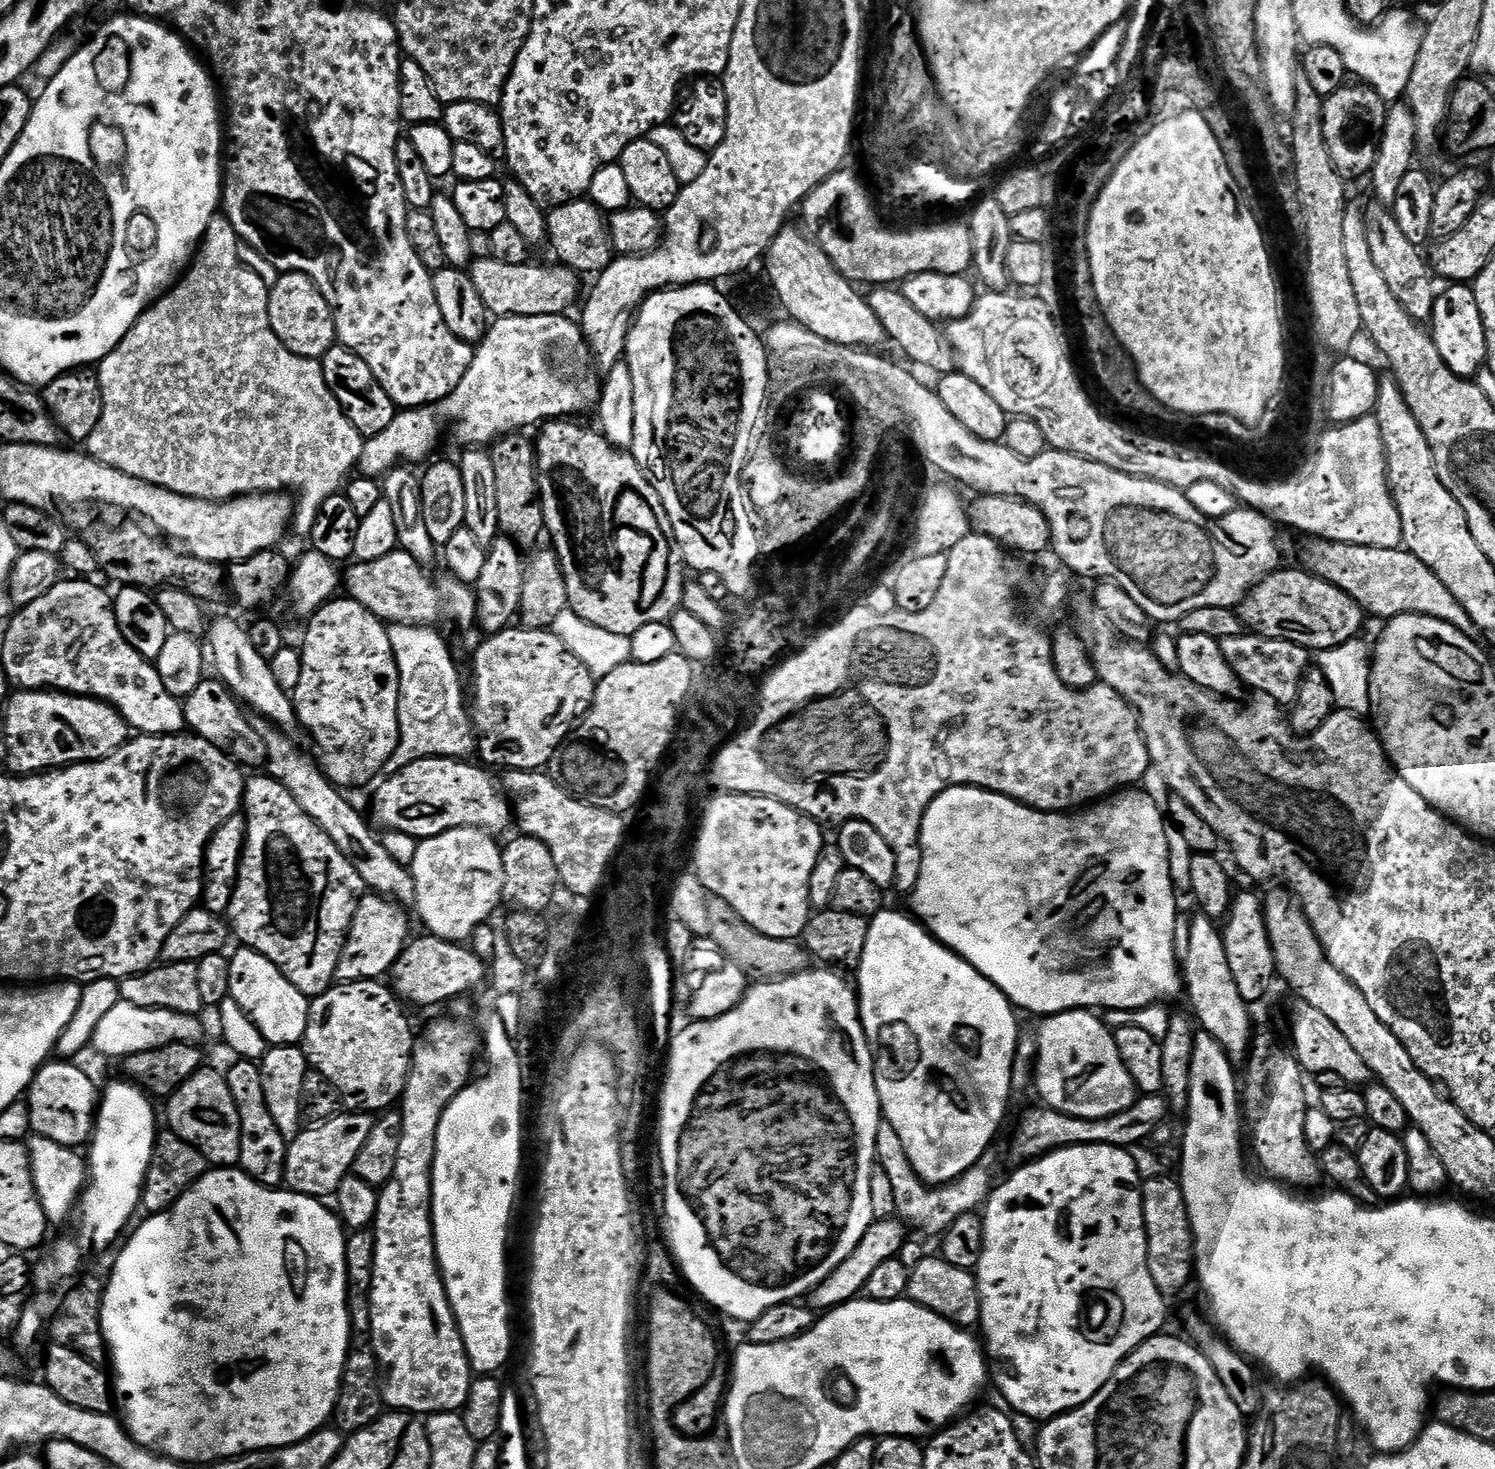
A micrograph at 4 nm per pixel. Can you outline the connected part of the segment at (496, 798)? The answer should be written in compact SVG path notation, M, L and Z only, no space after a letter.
M431 756L385 775L375 785L376 793L372 796L375 823L380 823L384 830L414 836L417 841L454 828L480 828L483 832L501 834L513 827L514 808L497 777L495 780L493 773L479 763L468 762L464 758Z

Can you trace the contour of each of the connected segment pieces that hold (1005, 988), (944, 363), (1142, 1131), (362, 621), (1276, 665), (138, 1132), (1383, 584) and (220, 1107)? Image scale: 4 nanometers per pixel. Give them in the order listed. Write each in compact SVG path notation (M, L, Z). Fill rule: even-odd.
M965 786L965 787L962 787L962 788L948 788L948 789L947 789L947 790L946 790L946 791L944 791L944 792L943 792L943 793L942 793L942 794L938 794L938 798L934 798L934 802L930 802L930 806L929 806L929 807L928 807L928 809L927 809L927 810L926 810L926 814L925 814L925 815L924 815L924 817L923 817L923 818L922 818L922 826L921 826L921 827L920 827L920 849L921 849L921 850L922 850L922 874L921 874L921 875L920 875L920 877L919 877L919 878L918 878L918 882L917 882L917 883L916 883L916 888L915 888L915 890L913 890L913 891L912 891L912 892L911 892L911 894L910 894L910 900L912 900L912 908L913 908L913 909L912 909L912 908L911 908L911 911L912 911L912 912L913 912L913 913L914 913L914 916L915 916L915 919L917 919L917 920L919 920L919 921L921 921L921 922L922 922L922 923L923 923L923 925L924 925L924 927L925 927L925 928L927 928L927 929L928 929L928 931L929 931L929 932L931 932L931 933L932 933L932 935L933 935L933 936L935 936L935 937L936 937L936 939L937 939L937 940L939 940L939 941L940 941L940 943L941 943L941 944L943 944L943 945L944 945L944 947L946 947L946 948L949 948L949 950L951 950L951 951L952 951L952 952L957 952L957 954L959 954L959 956L961 956L961 957L962 957L962 958L963 958L963 959L964 959L964 960L965 960L965 961L966 961L966 962L970 962L970 966L972 966L972 967L976 967L976 968L977 968L977 969L978 969L978 970L979 970L979 971L980 971L980 972L981 972L981 974L982 974L982 975L984 975L984 976L985 976L985 978L987 978L987 979L989 979L989 980L990 980L990 982L992 982L992 983L993 983L993 984L994 984L994 986L996 986L996 987L997 987L997 988L998 988L998 990L1000 990L1000 991L1001 991L1001 992L1002 992L1002 994L1004 994L1004 995L1005 995L1005 996L1006 996L1006 998L1007 998L1007 999L1008 999L1008 1000L1009 1000L1009 1002L1010 1002L1010 1003L1011 1003L1011 1004L1012 1004L1012 1005L1013 1005L1013 1006L1015 1006L1015 1007L1016 1007L1016 1008L1017 1008L1017 1009L1020 1009L1020 1010L1022 1010L1022 1008L1025 1008L1025 1010L1026 1010L1026 1011L1028 1011L1028 1012L1033 1012L1033 1014L1034 1014L1034 1015L1036 1015L1036 1018L1043 1018L1043 1017L1046 1017L1046 1016L1053 1016L1053 1015L1054 1015L1054 1014L1058 1014L1058 1013L1059 1013L1059 1012L1069 1012L1069 1011L1070 1011L1070 1009L1071 1009L1071 1008L1086 1008L1086 1009L1089 1009L1089 1010L1101 1010L1101 1009L1100 1009L1100 1008L1104 1008L1104 1009L1103 1009L1103 1010L1111 1010L1111 1011L1114 1011L1114 1012L1132 1012L1132 1011L1133 1011L1133 1010L1134 1010L1134 1009L1136 1009L1136 1008L1150 1008L1150 1007L1153 1007L1153 1006L1156 1006L1156 1005L1159 1005L1159 1004L1160 1004L1160 1003L1161 1003L1161 1002L1168 1002L1168 1001L1164 1001L1164 1000L1172 1000L1172 999L1174 999L1174 998L1175 998L1175 996L1176 996L1176 995L1178 995L1178 994L1179 994L1179 992L1180 992L1180 995L1181 995L1181 992L1182 992L1182 968L1181 968L1181 965L1180 965L1180 964L1179 964L1179 963L1178 963L1178 944L1177 944L1177 948L1176 948L1176 888L1175 888L1175 886L1174 886L1174 885L1172 885L1172 856L1171 856L1171 854L1170 854L1170 853L1168 853L1168 832L1167 832L1167 831L1168 831L1168 832L1169 832L1169 829L1168 829L1168 828L1167 828L1167 827L1166 827L1166 816L1165 816L1165 813L1164 813L1164 812L1163 812L1163 811L1162 811L1162 808L1161 808L1161 805L1159 805L1159 804L1156 804L1156 803L1155 803L1155 802L1154 802L1154 798L1150 798L1150 797L1149 797L1149 796L1148 796L1148 795L1146 795L1146 793L1145 793L1145 792L1144 792L1144 791L1142 791L1142 790L1121 790L1121 791L1119 791L1119 792L1117 792L1117 793L1115 793L1115 794L1113 794L1113 795L1111 795L1111 796L1109 796L1109 797L1107 797L1107 798L1105 798L1105 799L1102 799L1102 800L1098 800L1098 801L1095 801L1095 803L1093 803L1093 804L1092 804L1092 805L1091 805L1091 806L1088 806L1088 807L1085 807L1085 808L1084 808L1084 809L1083 809L1083 810L1073 810L1073 811L1071 811L1071 812L1043 812L1043 811L1042 811L1042 810L1038 810L1038 809L1037 809L1037 808L1031 808L1031 807L1030 807L1030 806L1026 806L1026 805L1025 805L1025 804L1020 804L1020 803L1019 803L1019 802L1018 802L1018 801L1017 801L1017 800L1015 800L1015 799L1014 799L1014 798L1010 798L1010 797L1009 797L1009 796L1003 796L1003 795L1002 795L1002 794L998 794L998 793L997 793L997 792L990 792L990 791L988 791L988 789L987 789L987 788L970 788L970 787L967 787L967 786Z
M876 286L869 292L872 293L867 293L868 305L870 310L874 310L878 322L882 322L887 339L893 340L913 360L913 365L921 364L924 368L933 368L936 374L947 374L957 367L957 353L941 325L926 314L920 314L904 297L903 291L892 286Z
M1149 1092L1141 1095L1129 1108L1118 1114L1110 1114L1108 1118L1074 1118L1065 1112L1059 1112L1047 1106L1032 1108L1016 1124L1012 1132L1012 1156L1016 1162L1031 1162L1039 1160L1049 1152L1070 1146L1090 1146L1105 1144L1115 1148L1129 1150L1143 1145L1160 1128L1160 1123L1170 1116L1168 1097L1159 1092Z
M340 599L329 600L307 621L304 648L300 652L301 677L291 698L296 706L297 721L308 727L308 732L316 743L315 755L320 769L324 771L324 777L337 788L349 790L348 788L360 788L363 784L371 785L384 772L386 762L398 746L400 679L385 621L370 614L370 610L366 610L366 606L362 606L357 600Z
M1245 634L1226 638L1220 641L1222 652L1243 685L1257 688L1257 693L1274 698L1281 706L1291 706L1296 703L1300 693L1300 684L1304 681L1304 673L1309 671L1309 649L1285 640L1271 640L1265 636Z
M123 1083L112 1084L105 1092L103 1089L99 1097L96 1126L86 1148L89 1181L78 1205L81 1234L100 1248L110 1247L116 1239L119 1241L133 1223L132 1215L142 1204L144 1179L158 1135L156 1112L148 1093L136 1084Z
M1315 538L1305 539L1304 542L1303 567L1312 575L1346 590L1346 594L1350 594L1369 617L1391 618L1401 614L1422 614L1450 622L1450 626L1462 630L1462 634L1467 636L1477 635L1474 622L1470 622L1470 614L1466 614L1458 598L1454 598L1454 594L1442 586L1438 574L1434 574L1426 562L1414 558L1414 554L1403 547L1376 549L1374 546Z
M211 1066L198 1069L173 1096L167 1097L167 1127L178 1138L190 1142L208 1159L209 1165L231 1168L240 1163L240 1119L238 1106L234 1106L234 1094L230 1094L227 1075L215 1072Z

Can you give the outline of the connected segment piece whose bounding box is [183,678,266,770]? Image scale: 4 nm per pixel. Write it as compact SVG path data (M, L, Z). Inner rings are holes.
M206 678L184 701L184 723L195 735L206 738L218 750L222 750L245 769L251 770L255 764L266 761L266 746L258 734L255 723L244 717L245 709L241 701L233 695L223 682L216 678Z

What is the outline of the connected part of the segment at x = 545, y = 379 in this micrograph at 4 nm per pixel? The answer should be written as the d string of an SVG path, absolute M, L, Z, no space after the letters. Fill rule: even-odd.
M561 314L551 318L546 316L501 316L493 319L488 333L475 345L470 370L466 378L444 400L429 404L426 408L406 408L397 411L394 422L382 430L382 434L367 437L358 465L359 475L373 478L384 477L391 468L400 465L416 466L419 460L427 461L436 443L440 440L440 431L452 424L456 440L463 446L491 446L502 436L512 432L528 430L531 424L551 421L553 418L572 418L575 412L588 412L600 403L602 376L588 347L588 339L579 323L567 320Z

